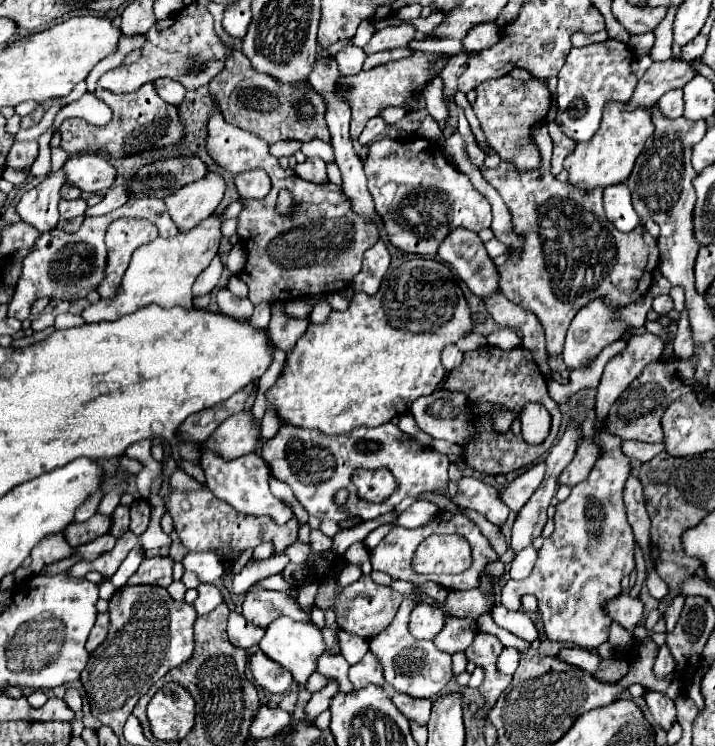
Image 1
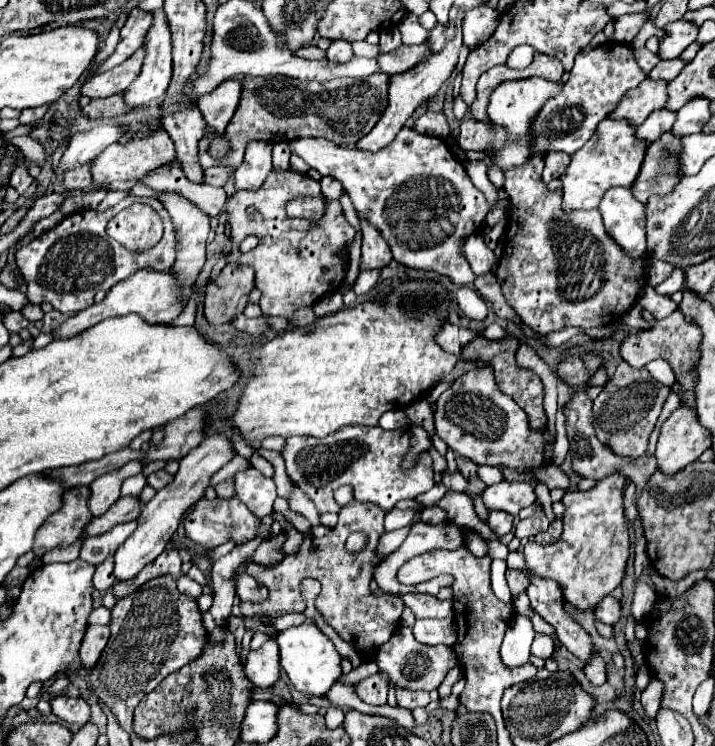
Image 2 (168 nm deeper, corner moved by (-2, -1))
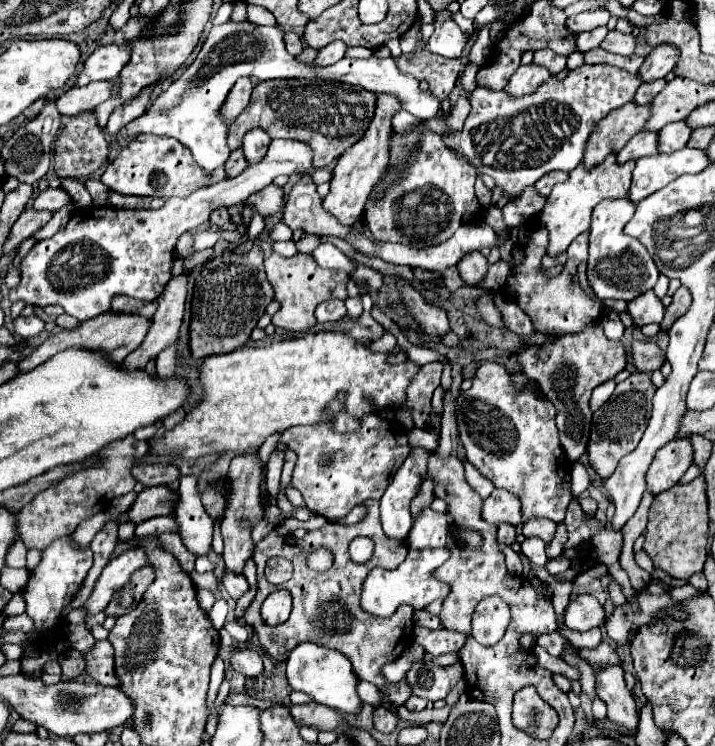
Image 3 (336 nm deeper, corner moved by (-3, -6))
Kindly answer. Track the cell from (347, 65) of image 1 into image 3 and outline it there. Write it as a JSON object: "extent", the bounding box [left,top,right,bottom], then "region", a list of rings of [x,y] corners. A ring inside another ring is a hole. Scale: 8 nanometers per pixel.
{"extent":[315,41,347,67],"region":[[[333,41],[333,43],[329,43],[327,47],[323,47],[323,49],[319,51],[315,63],[317,63],[317,65],[323,65],[323,67],[325,67],[325,65],[333,65],[333,63],[337,63],[339,59],[343,59],[345,51],[347,51],[345,43]]]}

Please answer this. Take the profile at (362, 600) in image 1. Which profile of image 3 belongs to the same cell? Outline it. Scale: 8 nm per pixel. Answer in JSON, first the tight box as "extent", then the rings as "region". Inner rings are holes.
{"extent":[243,499,413,705],"region":[[[367,499],[365,501],[367,515],[355,525],[325,523],[317,531],[309,531],[303,539],[295,539],[293,535],[279,535],[275,531],[269,533],[265,539],[261,539],[253,551],[253,561],[257,565],[257,595],[251,601],[251,605],[245,609],[243,619],[247,625],[253,627],[253,631],[259,637],[259,643],[275,661],[285,661],[289,651],[301,641],[313,641],[313,643],[337,649],[349,657],[349,661],[353,663],[353,669],[357,671],[357,675],[361,679],[379,687],[379,691],[385,695],[385,701],[391,701],[395,705],[403,705],[411,695],[409,683],[405,679],[401,679],[399,683],[389,683],[381,677],[379,669],[385,663],[395,661],[413,643],[413,619],[411,619],[413,607],[401,605],[401,607],[397,607],[397,611],[391,617],[375,617],[375,615],[369,615],[367,611],[361,609],[361,587],[363,587],[365,575],[369,575],[369,571],[375,567],[395,569],[405,559],[407,549],[409,549],[405,541],[389,539],[383,533],[377,505],[379,503],[375,499]],[[359,535],[371,537],[375,541],[373,557],[363,565],[351,563],[349,553],[347,553],[347,545],[351,543],[351,539],[355,539]],[[321,547],[329,549],[333,553],[333,565],[325,573],[317,573],[307,567],[307,557],[315,549],[321,549]],[[275,555],[283,555],[293,563],[293,577],[285,585],[271,585],[263,577],[263,567],[265,567],[267,559],[275,557]],[[281,587],[291,593],[293,611],[285,623],[281,623],[277,627],[269,627],[261,621],[259,609],[261,609],[261,603],[265,601],[265,597]]]}

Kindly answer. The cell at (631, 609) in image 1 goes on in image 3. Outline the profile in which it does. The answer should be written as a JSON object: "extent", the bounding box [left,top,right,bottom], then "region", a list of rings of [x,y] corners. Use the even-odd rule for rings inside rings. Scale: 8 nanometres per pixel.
{"extent":[565,595,607,631],"region":[[[579,595],[565,609],[565,625],[575,631],[587,631],[591,627],[601,627],[607,619],[603,605],[591,595]]]}

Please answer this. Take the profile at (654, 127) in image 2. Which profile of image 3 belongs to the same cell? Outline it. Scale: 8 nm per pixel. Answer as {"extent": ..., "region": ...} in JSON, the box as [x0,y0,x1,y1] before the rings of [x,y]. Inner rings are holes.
{"extent":[617,131,657,163],"region":[[[639,131],[617,155],[619,163],[657,153],[657,131]]]}

